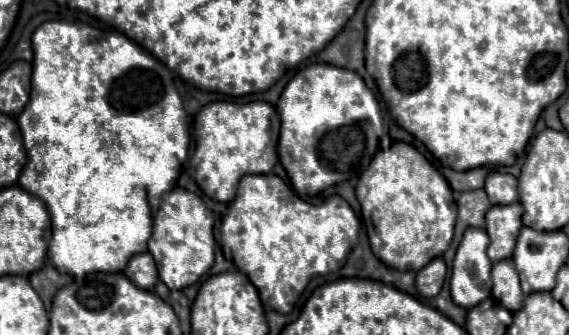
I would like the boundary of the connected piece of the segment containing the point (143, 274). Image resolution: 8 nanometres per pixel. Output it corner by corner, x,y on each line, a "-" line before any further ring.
141,253
141,255
135,255
127,269
123,271
137,287
141,289
147,289
147,291
153,291
155,283
159,281
157,277
157,267
155,267
155,261
149,253

